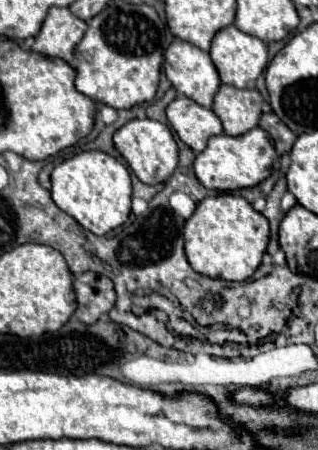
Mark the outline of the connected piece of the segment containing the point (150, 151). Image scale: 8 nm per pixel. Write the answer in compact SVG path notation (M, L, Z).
M143 118L143 120L131 120L125 126L121 126L115 136L113 142L119 150L119 154L127 160L127 164L131 166L131 170L135 172L135 176L149 186L161 184L165 182L173 170L177 168L179 162L179 152L177 152L177 142L173 138L173 132L169 130L169 126L151 120L151 118Z

